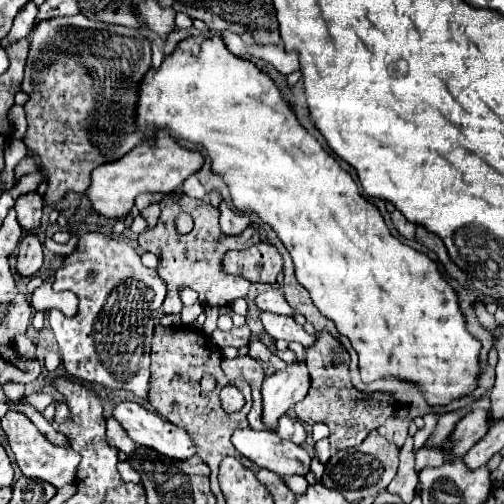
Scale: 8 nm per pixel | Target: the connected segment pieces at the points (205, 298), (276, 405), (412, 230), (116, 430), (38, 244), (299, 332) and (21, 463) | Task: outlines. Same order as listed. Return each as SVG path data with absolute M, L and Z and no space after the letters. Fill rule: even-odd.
M184 193L180 197L166 195L166 199L160 201L160 209L162 209L162 215L158 219L158 225L150 231L140 233L138 243L144 251L152 251L160 261L158 275L166 281L166 287L168 287L166 301L162 303L162 313L166 313L166 315L180 313L180 309L182 309L180 291L184 287L194 289L200 295L200 303L204 307L224 307L224 305L230 305L238 297L246 297L248 289L250 289L250 281L246 281L244 277L228 275L222 269L222 257L226 251L248 249L248 247L260 243L258 231L248 227L238 237L224 235L218 225L218 209L212 207L208 201L190 199ZM180 213L188 213L194 219L194 229L186 235L180 235L176 231L176 217Z
M288 365L286 369L274 371L262 383L262 421L270 431L278 429L280 417L310 389L310 375L306 365Z
M394 211L394 213L392 213L392 223L394 223L394 227L400 231L400 235L404 235L406 239L414 239L414 237L416 237L416 225L410 223L410 221L406 221L406 219L402 217L402 213Z
M108 417L106 419L106 427L108 427L108 443L120 451L124 451L126 455L132 455L136 445L134 441L130 441L128 433L122 429L122 425L114 419L114 417Z
M26 233L18 253L18 273L34 275L42 267L42 241L36 233Z
M270 311L260 313L260 321L264 329L274 337L274 339L284 339L284 341L298 341L304 347L310 347L314 343L314 335L308 335L302 325L294 321L290 315L278 315Z
M8 411L4 415L1 425L7 434L16 463L26 477L48 481L54 487L62 487L62 485L68 485L68 483L76 481L78 461L82 459L82 457L78 457L78 453L74 453L72 449L54 449L54 445L48 443L48 439L20 411Z

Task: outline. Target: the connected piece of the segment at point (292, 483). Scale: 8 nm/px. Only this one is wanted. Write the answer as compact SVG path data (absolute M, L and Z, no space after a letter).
M286 475L286 477L284 477L284 483L286 483L296 495L304 493L304 489L308 487L308 481L306 481L304 475Z

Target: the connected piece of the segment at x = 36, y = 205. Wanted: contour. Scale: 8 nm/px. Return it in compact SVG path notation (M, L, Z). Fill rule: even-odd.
M36 191L24 193L16 199L14 209L18 213L18 223L22 225L22 229L28 229L28 231L38 229L40 217L42 217L42 207L44 207L42 195Z

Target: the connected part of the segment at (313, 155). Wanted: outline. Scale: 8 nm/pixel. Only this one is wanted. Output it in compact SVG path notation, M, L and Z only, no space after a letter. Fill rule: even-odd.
M190 35L186 39L182 39L176 49L164 57L162 65L150 67L146 77L142 77L142 85L138 85L138 129L142 131L162 131L168 129L176 139L182 139L186 143L198 145L202 149L206 149L206 155L212 161L212 173L218 175L220 179L224 179L224 183L230 189L232 195L232 203L238 211L242 213L256 213L264 223L268 223L276 235L280 237L280 241L286 245L288 253L292 255L294 261L294 271L296 271L296 279L310 291L314 305L320 309L322 315L330 317L338 331L342 335L346 335L352 341L352 347L356 349L358 357L360 357L360 377L364 383L376 381L384 375L398 375L410 381L420 383L424 397L428 401L428 405L448 405L452 399L470 393L476 387L476 377L478 377L478 355L480 355L480 341L474 339L468 331L466 331L466 323L464 323L464 315L458 307L458 297L456 291L442 279L436 263L426 257L424 253L408 247L406 243L402 243L400 239L396 239L390 229L384 223L384 217L380 215L378 207L372 205L370 201L366 201L360 193L358 187L352 179L352 175L340 167L340 163L336 161L336 157L332 157L298 121L294 111L290 109L290 103L280 95L280 91L276 89L276 85L272 83L272 79L268 75L264 75L252 61L242 59L232 55L224 41L220 37L204 37L204 35Z

